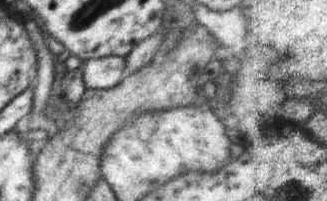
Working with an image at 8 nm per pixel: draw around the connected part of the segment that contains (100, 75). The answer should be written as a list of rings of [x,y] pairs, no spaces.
[[[105,56],[101,58],[90,58],[83,64],[83,81],[87,88],[98,90],[109,89],[121,83],[127,76],[125,72],[125,56]]]

